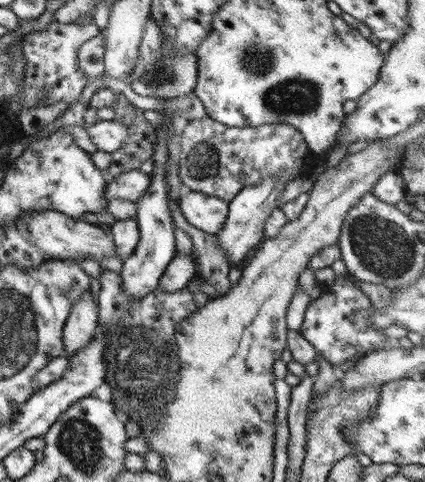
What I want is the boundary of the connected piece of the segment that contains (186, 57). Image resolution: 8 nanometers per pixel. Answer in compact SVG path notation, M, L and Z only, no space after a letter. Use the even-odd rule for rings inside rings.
M149 17L138 46L137 60L134 63L135 68L129 76L131 89L137 95L143 95L143 97L162 99L191 95L191 91L196 84L196 62L196 56L191 56L187 52L179 52L169 42L165 42L160 35L158 25Z

